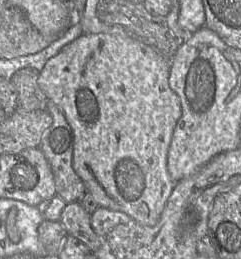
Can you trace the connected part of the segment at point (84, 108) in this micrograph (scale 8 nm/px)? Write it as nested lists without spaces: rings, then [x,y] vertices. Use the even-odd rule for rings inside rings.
[[[82,34],[50,58],[38,84],[63,112],[73,132],[73,169],[99,206],[121,211],[143,226],[157,224],[175,181],[167,169],[173,132],[182,115],[178,95],[169,83],[170,60],[156,48],[127,34]]]

